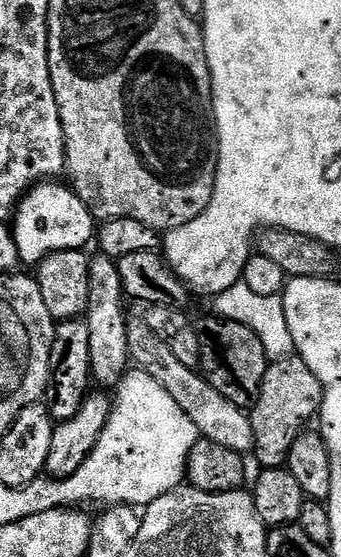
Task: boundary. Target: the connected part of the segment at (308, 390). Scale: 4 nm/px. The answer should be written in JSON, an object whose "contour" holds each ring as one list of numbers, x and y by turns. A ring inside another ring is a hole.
{"contour":[[286,357,283,361,267,364,266,374,260,383,260,395,253,409,249,410,250,430,254,436,252,457,259,461,261,468,283,468,288,451,299,433,307,428,306,420,322,408,322,385,301,357]]}

